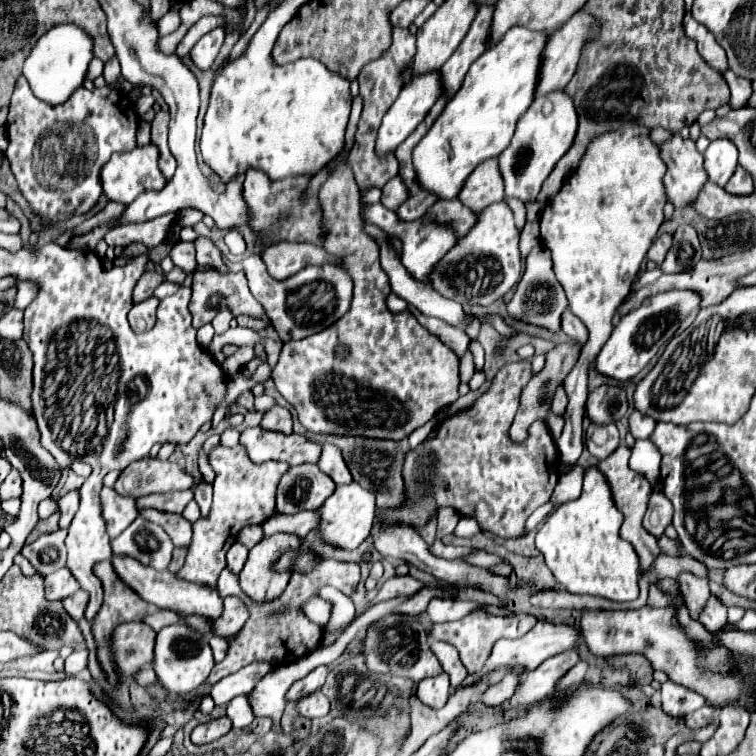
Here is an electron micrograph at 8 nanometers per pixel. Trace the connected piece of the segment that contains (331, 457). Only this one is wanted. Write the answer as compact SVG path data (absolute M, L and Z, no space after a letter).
M323 444L321 446L321 456L317 466L321 468L321 472L325 472L337 486L341 484L349 484L351 482L351 474L345 466L345 460L341 458L341 452L337 450L337 446L333 444Z

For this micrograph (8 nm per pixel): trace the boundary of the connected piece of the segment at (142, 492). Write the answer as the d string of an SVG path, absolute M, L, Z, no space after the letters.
M141 458L131 462L115 482L115 490L121 496L141 498L147 494L167 494L175 490L193 488L193 478L181 470L175 462L159 458Z

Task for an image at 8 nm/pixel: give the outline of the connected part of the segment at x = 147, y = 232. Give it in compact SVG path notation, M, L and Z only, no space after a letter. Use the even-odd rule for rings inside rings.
M165 214L161 218L155 218L155 220L121 226L123 239L117 239L116 227L105 235L104 240L109 246L113 247L125 247L132 242L141 242L152 249L165 241L173 222L175 222L175 214ZM135 227L141 228L135 229Z

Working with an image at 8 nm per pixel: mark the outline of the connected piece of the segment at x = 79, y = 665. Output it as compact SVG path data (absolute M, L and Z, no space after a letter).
M75 648L73 654L65 660L65 672L69 676L75 676L87 666L87 648Z

